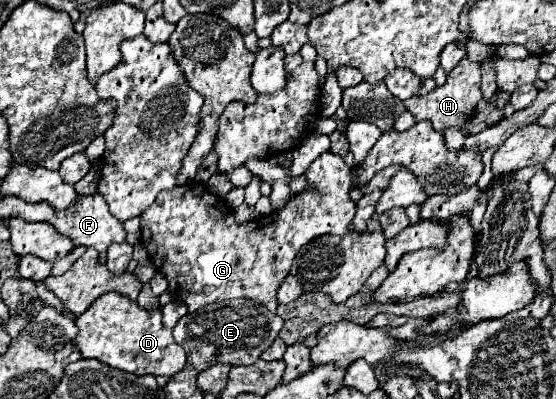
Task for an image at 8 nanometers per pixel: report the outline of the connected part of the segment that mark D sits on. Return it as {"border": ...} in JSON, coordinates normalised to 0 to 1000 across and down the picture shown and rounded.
{"border":[[[207,732],[174,747],[146,792],[135,802],[142,837],[135,862],[149,897],[171,897],[192,917],[236,932],[236,937],[275,937],[308,947],[333,917],[333,877],[311,852],[308,827],[290,812],[290,777],[257,777],[246,757]]]}

